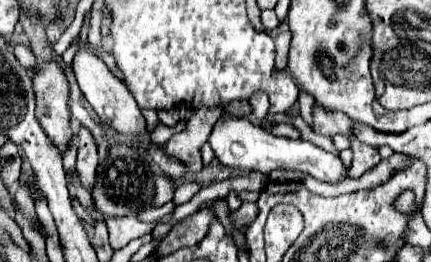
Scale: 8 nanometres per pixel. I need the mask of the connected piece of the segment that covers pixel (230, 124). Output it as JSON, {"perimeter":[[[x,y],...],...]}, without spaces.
{"perimeter":[[[228,118],[228,120],[218,120],[212,128],[208,144],[212,146],[216,158],[230,168],[248,168],[248,170],[260,170],[264,174],[270,174],[276,168],[282,170],[300,170],[308,176],[314,176],[320,182],[326,184],[338,184],[348,176],[348,168],[340,160],[340,156],[326,152],[312,142],[306,142],[302,138],[292,140],[292,138],[280,138],[272,136],[270,132],[262,130],[260,126],[254,126],[252,122],[244,118]]]}

